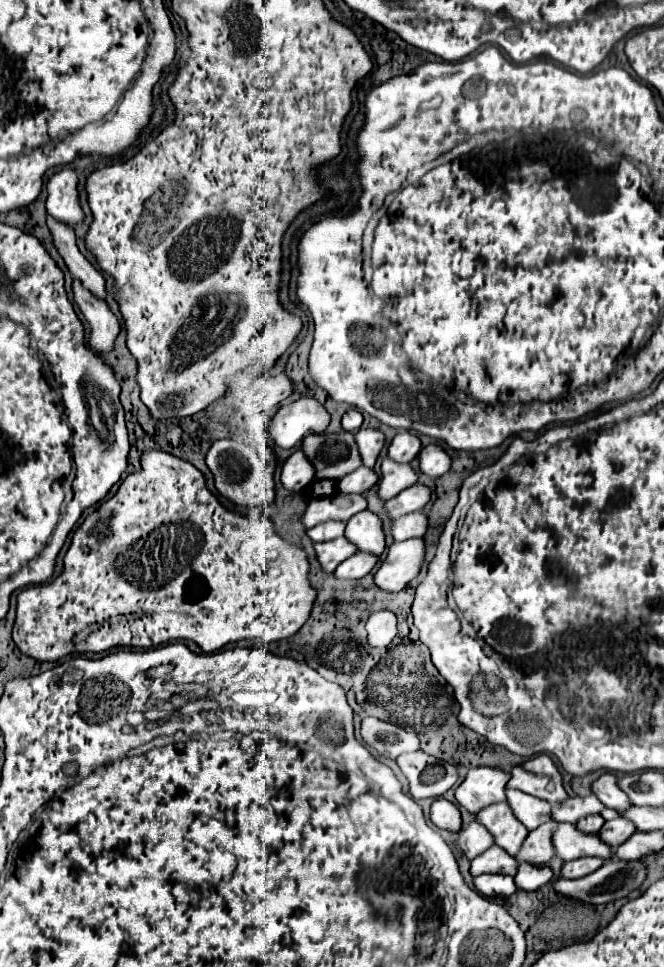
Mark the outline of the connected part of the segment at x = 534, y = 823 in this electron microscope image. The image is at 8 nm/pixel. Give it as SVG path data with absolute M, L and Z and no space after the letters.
M508 790L508 804L514 810L516 818L528 828L534 830L540 824L548 822L552 818L552 806L546 800L532 798L530 794L524 794L520 790Z

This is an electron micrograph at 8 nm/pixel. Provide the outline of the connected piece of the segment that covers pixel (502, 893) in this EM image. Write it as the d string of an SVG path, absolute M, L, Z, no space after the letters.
M482 874L474 878L474 884L488 898L508 898L518 890L514 878L506 874Z

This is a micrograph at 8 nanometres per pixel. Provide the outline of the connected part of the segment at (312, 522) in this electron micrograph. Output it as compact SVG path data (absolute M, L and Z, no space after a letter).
M332 494L326 498L314 498L308 504L308 510L302 518L306 528L312 528L326 520L342 520L348 522L354 514L366 510L366 496L364 494L352 494L352 496L340 496Z

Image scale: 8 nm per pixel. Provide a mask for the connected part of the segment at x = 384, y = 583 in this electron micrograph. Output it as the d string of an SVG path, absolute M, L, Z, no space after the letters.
M412 538L404 542L394 542L388 548L384 564L374 574L376 584L386 592L400 592L420 574L424 562L426 546L424 538Z

